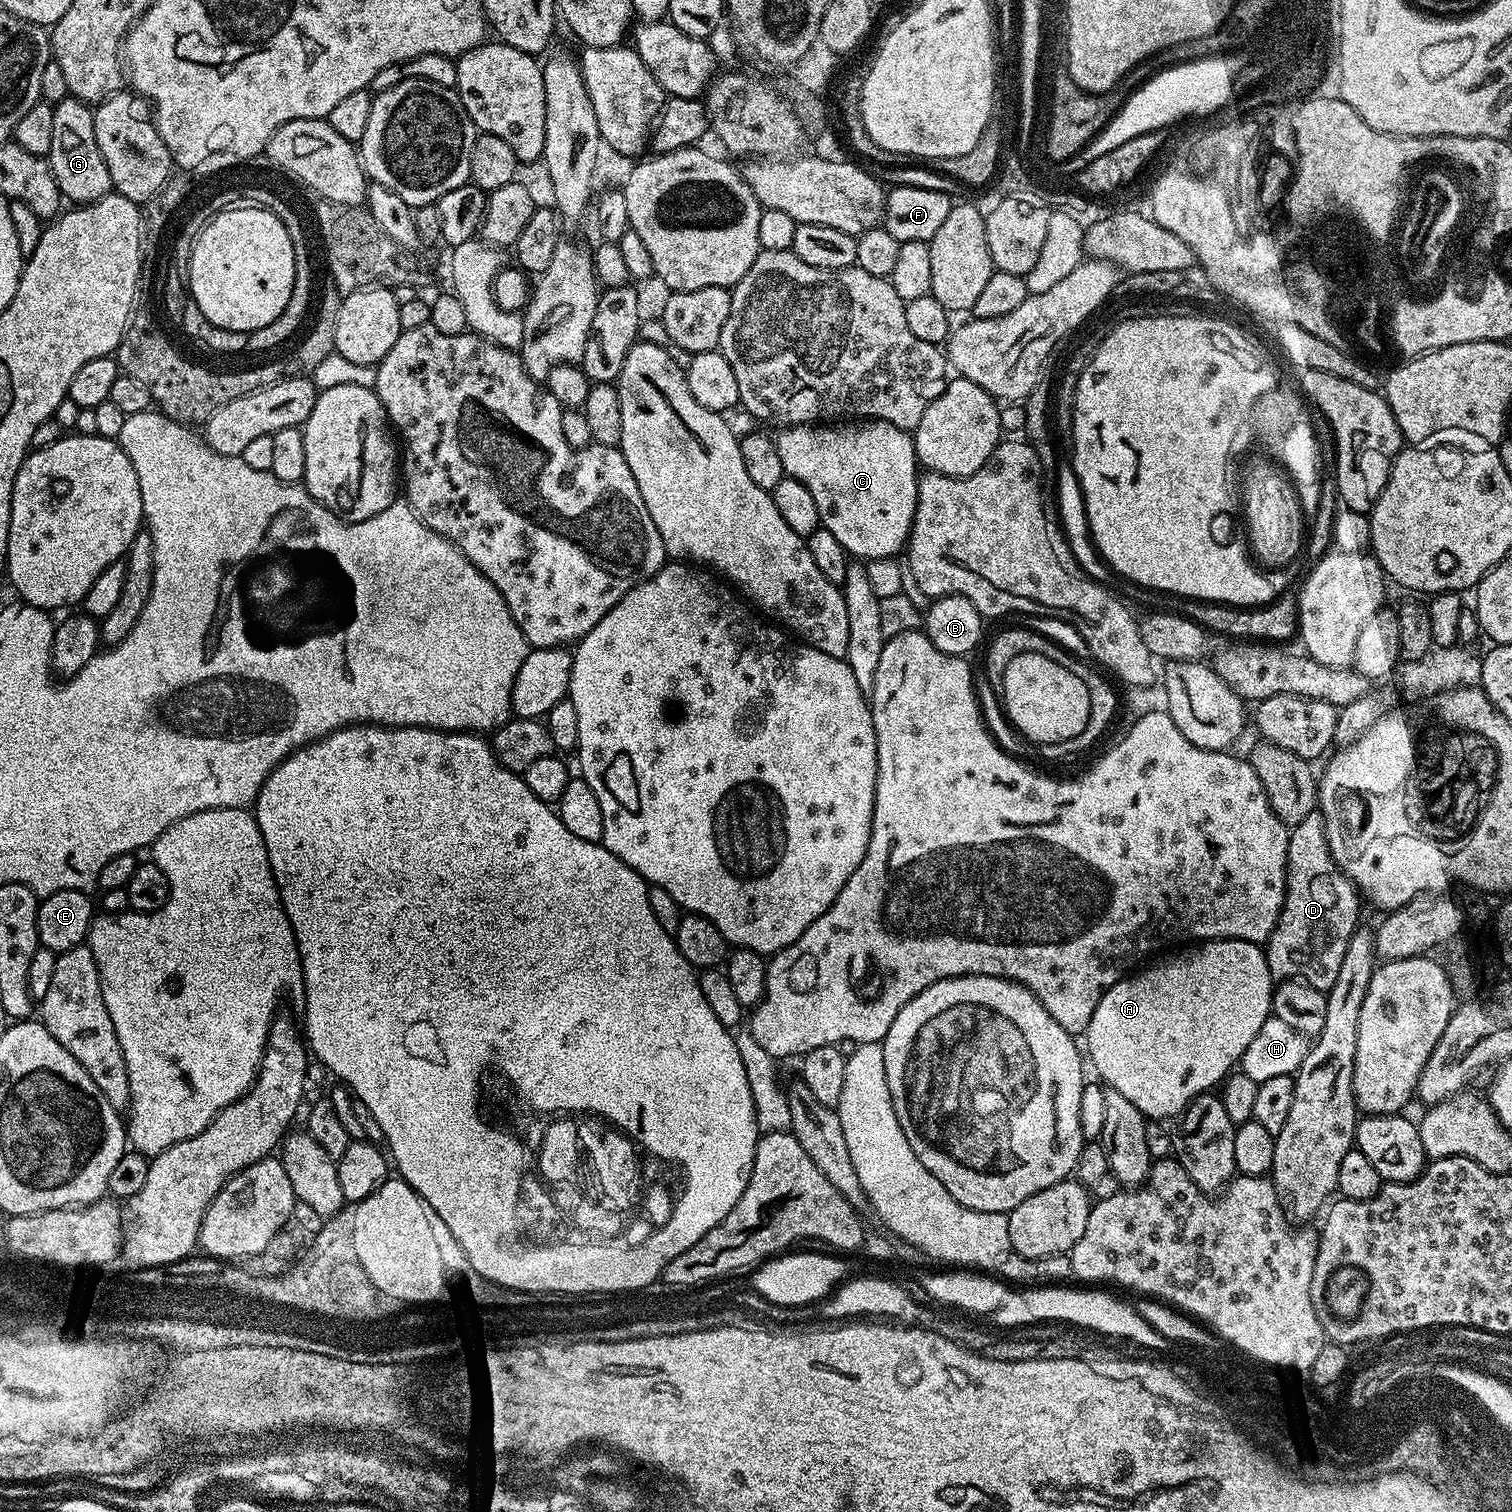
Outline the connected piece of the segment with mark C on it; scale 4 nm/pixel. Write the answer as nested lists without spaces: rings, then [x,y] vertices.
[[[885,420],[848,422],[843,426],[784,426],[775,433],[776,449],[785,473],[801,480],[818,502],[822,526],[842,542],[849,557],[864,562],[896,558],[905,551],[916,518],[920,476],[916,446],[907,431]]]

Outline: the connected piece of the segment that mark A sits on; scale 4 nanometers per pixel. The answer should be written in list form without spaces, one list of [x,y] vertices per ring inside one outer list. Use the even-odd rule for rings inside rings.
[[[1206,940],[1184,951],[1188,950],[1189,952],[1184,952],[1181,956],[1172,956],[1169,960],[1154,965],[1153,968],[1145,967],[1143,970],[1119,980],[1100,999],[1100,1004],[1094,1010],[1094,1018],[1086,1033],[1086,1039],[1088,1039],[1086,1052],[1090,1057],[1091,1067],[1093,1064],[1097,1074],[1101,1076],[1099,1079],[1111,1091],[1122,1094],[1122,1098],[1127,1098],[1129,1102],[1134,1102],[1134,1106],[1138,1106],[1141,1114],[1152,1122],[1168,1122],[1171,1116],[1179,1117],[1197,1097],[1203,1096],[1204,1093],[1211,1093],[1216,1088],[1215,1084],[1218,1082],[1220,1084],[1237,1067],[1246,1046],[1250,1046],[1250,1042],[1254,1042],[1254,1034],[1258,1034],[1258,1030],[1262,1030],[1262,1022],[1266,1022],[1272,1015],[1274,977],[1268,965],[1265,949],[1261,945],[1252,944],[1249,940]]]

